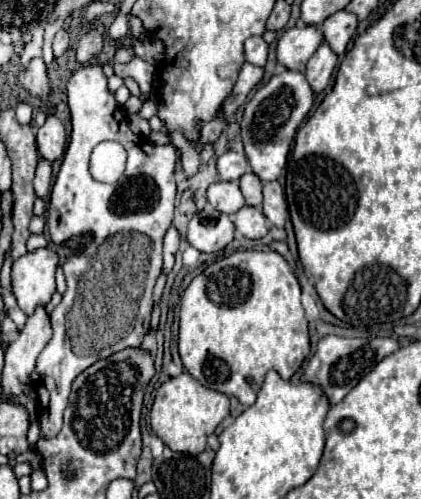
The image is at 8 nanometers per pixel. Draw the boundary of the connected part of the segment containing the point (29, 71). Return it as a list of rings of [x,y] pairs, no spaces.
[[[41,57],[31,59],[31,63],[25,69],[25,75],[21,79],[21,85],[37,97],[45,97],[49,93],[49,79],[47,79],[47,69]]]

